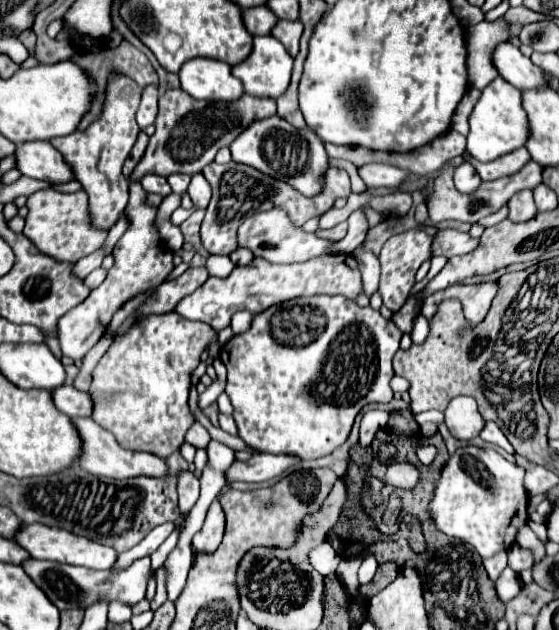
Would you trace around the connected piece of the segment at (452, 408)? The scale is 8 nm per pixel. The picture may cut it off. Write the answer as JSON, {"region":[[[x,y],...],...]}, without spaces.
{"region":[[[465,395],[455,397],[450,401],[444,411],[444,422],[458,439],[478,437],[485,424],[476,401]]]}

